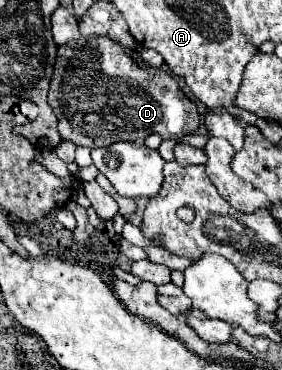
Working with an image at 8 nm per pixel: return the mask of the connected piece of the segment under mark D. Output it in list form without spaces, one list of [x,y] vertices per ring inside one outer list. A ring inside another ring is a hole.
[[[79,38],[59,46],[57,64],[49,88],[49,104],[59,118],[59,134],[63,140],[69,140],[77,146],[103,148],[113,142],[133,142],[143,144],[149,134],[159,134],[163,140],[179,142],[185,134],[191,134],[199,126],[197,106],[177,88],[167,70],[147,66],[141,54],[133,48],[119,46],[109,38]]]

